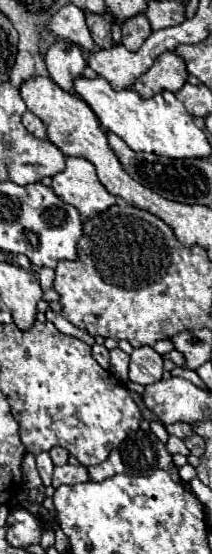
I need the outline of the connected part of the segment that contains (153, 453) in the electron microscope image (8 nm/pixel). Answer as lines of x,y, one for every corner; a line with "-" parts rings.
138,429
132,437
122,441
104,463
88,467
88,473
92,481
106,481
118,473
152,475
156,469
164,469
176,479
176,467
172,465
166,445
152,431

